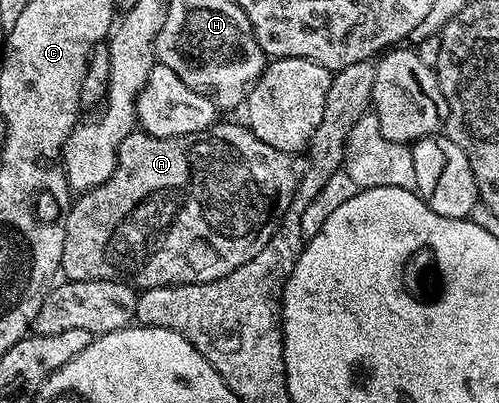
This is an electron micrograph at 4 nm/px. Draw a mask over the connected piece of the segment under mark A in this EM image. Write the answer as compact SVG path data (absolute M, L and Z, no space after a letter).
M219 120L214 125L208 127L207 130L201 130L200 132L192 132L191 134L185 134L179 138L153 138L152 135L145 132L135 132L129 134L126 139L120 144L118 149L118 163L116 168L112 172L112 176L108 176L108 180L104 180L104 184L100 184L95 190L88 190L77 195L78 198L74 202L74 207L71 208L67 214L64 214L64 221L62 227L64 228L64 248L62 249L62 264L60 267L61 273L65 275L71 282L76 280L96 280L97 278L118 278L120 272L118 272L118 266L123 270L125 277L129 279L135 287L142 290L151 290L157 286L179 286L180 284L192 284L193 282L211 282L217 278L223 278L228 276L236 268L240 268L240 264L248 264L248 260L252 260L252 256L256 256L256 252L260 252L264 248L264 244L268 244L268 240L272 236L275 224L281 222L284 212L288 212L288 208L292 204L292 196L298 191L298 181L302 179L302 172L304 169L304 162L301 157L289 154L288 152L280 152L276 148L272 148L272 144L264 144L264 140L260 140L250 130L249 125L241 124L237 126L234 122L225 122L225 120Z

